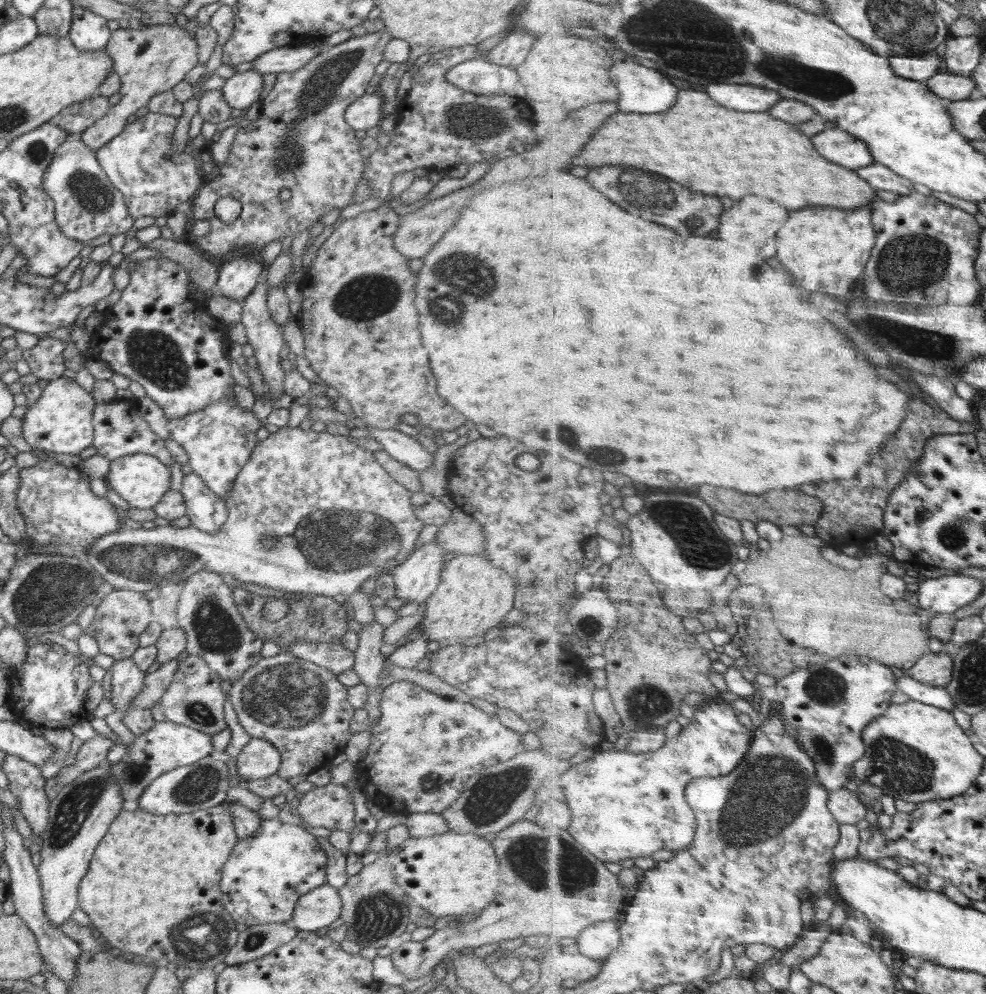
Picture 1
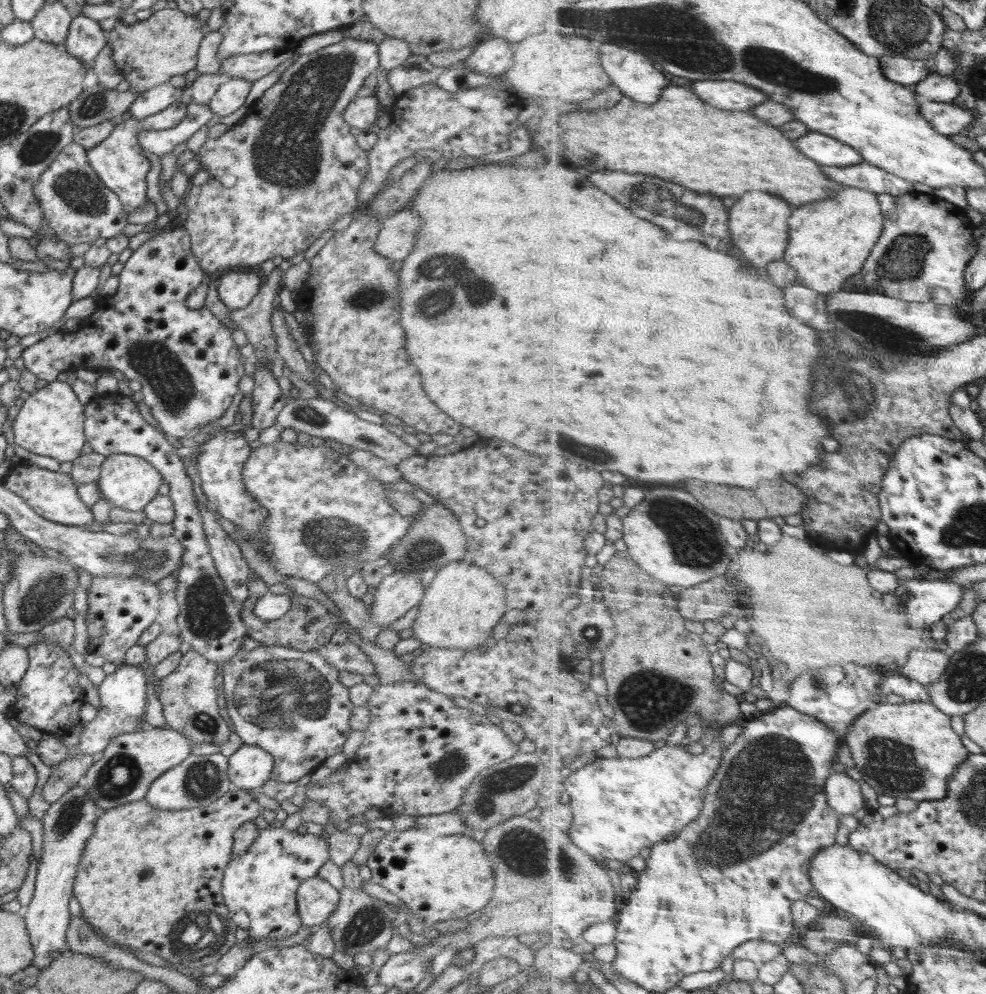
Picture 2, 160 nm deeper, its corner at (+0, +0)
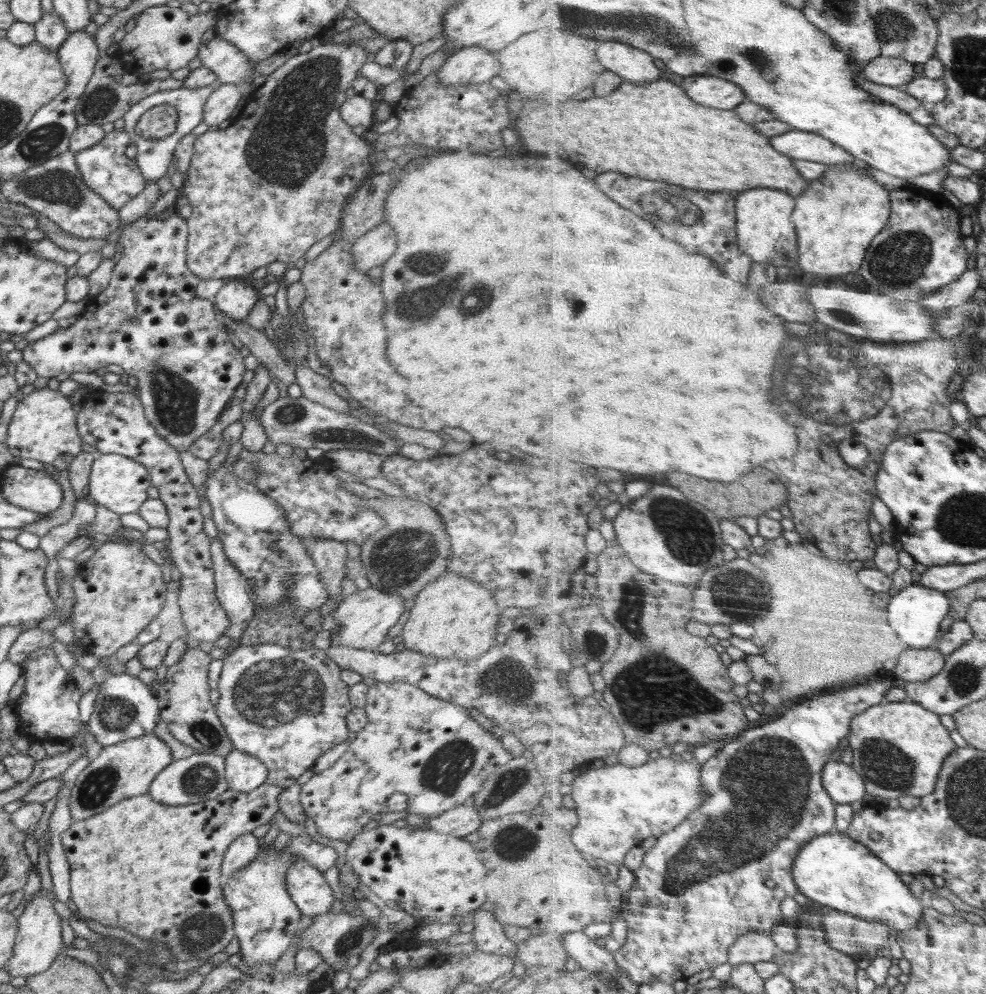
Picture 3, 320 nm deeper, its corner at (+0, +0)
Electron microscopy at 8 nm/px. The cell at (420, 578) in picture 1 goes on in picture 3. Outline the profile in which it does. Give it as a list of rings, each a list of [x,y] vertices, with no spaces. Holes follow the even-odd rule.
[[[372,586],[363,591],[346,595],[333,612],[338,628],[331,634],[331,644],[336,646],[351,646],[360,650],[375,649],[388,638],[390,628],[398,622],[404,612],[405,598],[399,594],[386,594]]]

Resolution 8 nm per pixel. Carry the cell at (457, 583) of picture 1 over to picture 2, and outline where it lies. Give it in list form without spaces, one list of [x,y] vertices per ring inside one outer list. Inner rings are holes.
[[[468,559],[450,562],[437,570],[417,607],[418,614],[411,626],[413,637],[422,645],[458,650],[484,646],[508,609],[504,587]]]

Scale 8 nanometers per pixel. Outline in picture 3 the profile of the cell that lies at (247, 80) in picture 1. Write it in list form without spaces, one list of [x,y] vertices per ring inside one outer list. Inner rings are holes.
[[[217,84],[202,107],[203,122],[209,127],[218,126],[224,120],[232,120],[240,108],[244,91],[235,85]]]

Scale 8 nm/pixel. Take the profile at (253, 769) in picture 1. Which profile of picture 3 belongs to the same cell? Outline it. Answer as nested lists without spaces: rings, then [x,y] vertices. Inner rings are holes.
[[[232,749],[225,757],[225,780],[230,792],[248,793],[265,784],[268,770],[258,758]]]

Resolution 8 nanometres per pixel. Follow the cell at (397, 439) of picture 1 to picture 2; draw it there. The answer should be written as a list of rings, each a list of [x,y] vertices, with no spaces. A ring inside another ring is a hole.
[[[321,398],[300,399],[287,403],[279,410],[280,414],[275,421],[275,428],[282,432],[284,429],[294,429],[296,434],[304,433],[308,436],[318,436],[318,438],[330,438],[344,446],[351,446],[354,449],[368,450],[386,460],[393,460],[398,463],[409,456],[418,454],[416,449],[386,428],[381,426],[381,421],[370,418],[360,413],[346,411],[336,403]]]

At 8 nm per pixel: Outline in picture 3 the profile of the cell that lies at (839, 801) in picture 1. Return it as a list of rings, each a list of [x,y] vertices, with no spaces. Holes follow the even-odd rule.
[[[832,760],[823,776],[826,790],[837,804],[862,801],[868,794],[866,780],[846,762]]]

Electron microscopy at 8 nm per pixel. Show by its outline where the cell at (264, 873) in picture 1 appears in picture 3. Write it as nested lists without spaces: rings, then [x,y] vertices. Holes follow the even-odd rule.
[[[307,834],[293,836],[281,854],[275,851],[273,844],[268,851],[259,851],[254,862],[246,868],[237,870],[223,887],[226,905],[232,911],[235,937],[240,943],[240,954],[248,968],[256,970],[267,962],[275,963],[298,933],[298,924],[302,914],[286,891],[285,878],[288,867],[300,859],[309,862],[320,872],[327,870],[340,861],[338,853],[330,846],[314,842]]]

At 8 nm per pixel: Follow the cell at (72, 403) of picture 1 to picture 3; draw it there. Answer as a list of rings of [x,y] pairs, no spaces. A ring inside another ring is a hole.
[[[48,387],[35,389],[18,401],[12,420],[8,424],[8,437],[5,442],[9,454],[17,460],[32,458],[50,464],[58,471],[68,469],[74,457],[82,452],[83,441],[77,430],[76,407],[68,396],[63,395],[59,390]]]

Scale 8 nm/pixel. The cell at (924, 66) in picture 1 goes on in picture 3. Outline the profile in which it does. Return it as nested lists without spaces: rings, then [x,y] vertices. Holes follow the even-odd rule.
[[[877,58],[868,64],[864,73],[866,78],[885,86],[908,86],[918,78],[915,63],[904,58]]]

